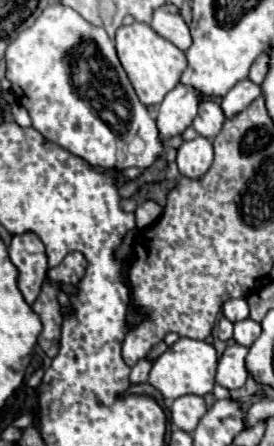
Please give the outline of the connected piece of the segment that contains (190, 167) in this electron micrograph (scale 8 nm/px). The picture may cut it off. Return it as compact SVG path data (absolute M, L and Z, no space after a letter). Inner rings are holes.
M198 136L190 142L184 142L178 148L178 158L176 158L178 170L186 178L192 178L192 180L202 178L208 172L212 160L214 160L212 144L204 136Z

